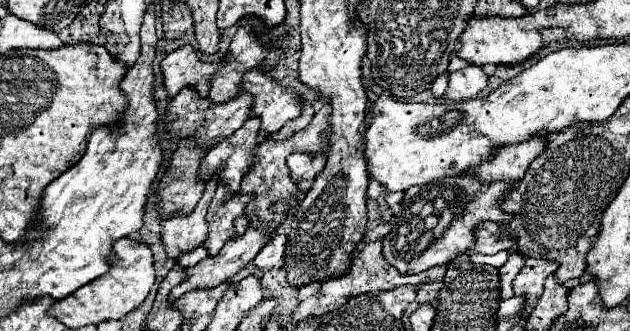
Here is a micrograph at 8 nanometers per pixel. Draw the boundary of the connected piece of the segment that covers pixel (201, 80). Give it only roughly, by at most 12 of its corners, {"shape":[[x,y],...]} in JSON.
{"shape":[[192,46],[160,64],[168,98],[186,86],[200,98],[222,62],[202,64]]}

